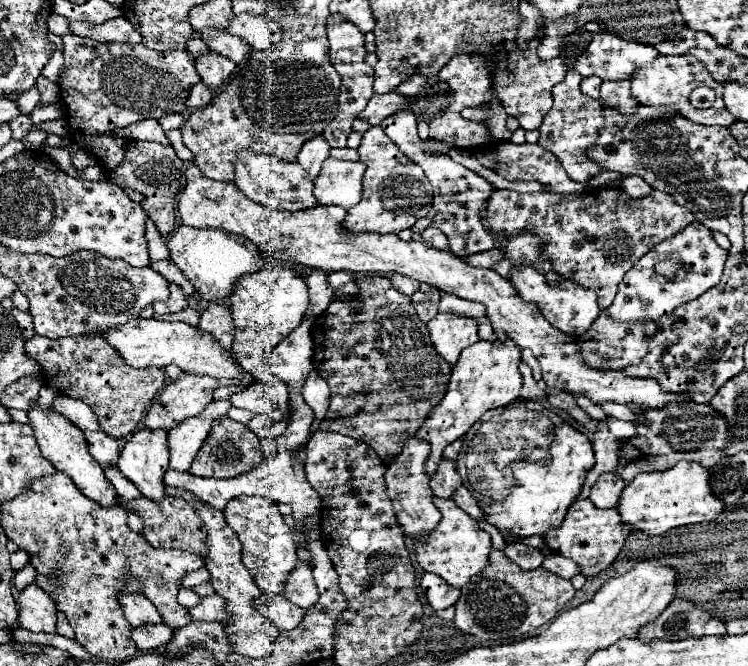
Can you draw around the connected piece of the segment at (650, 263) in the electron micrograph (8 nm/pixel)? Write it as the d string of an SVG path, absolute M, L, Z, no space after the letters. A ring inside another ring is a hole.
M694 221L684 231L672 235L672 239L664 239L658 245L652 247L622 279L614 303L608 307L612 319L620 321L632 321L632 319L654 319L660 315L668 315L668 311L674 311L676 307L684 305L690 299L698 299L702 293L706 293L710 287L714 287L720 277L726 263L728 251L724 251L712 237L712 231L706 229L702 223ZM668 257L680 257L686 265L682 267L680 275L676 275L674 281L666 281L664 277L654 275L654 263Z

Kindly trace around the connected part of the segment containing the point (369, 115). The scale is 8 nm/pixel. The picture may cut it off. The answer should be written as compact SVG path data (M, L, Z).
M384 93L384 95L372 95L368 105L358 113L358 119L364 119L368 125L378 125L380 119L386 119L388 115L394 115L396 111L412 107L412 101L398 93Z

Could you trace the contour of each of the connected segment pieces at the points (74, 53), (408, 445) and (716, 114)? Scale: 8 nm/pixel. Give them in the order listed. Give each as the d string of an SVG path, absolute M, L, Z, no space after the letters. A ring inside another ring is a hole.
M62 35L64 43L64 71L58 77L58 85L62 91L62 103L66 105L68 117L86 117L88 119L88 141L74 141L86 153L90 153L100 165L114 173L116 167L124 161L126 141L114 137L114 129L124 129L136 121L148 117L162 117L166 113L184 113L184 101L194 83L200 81L196 75L194 61L186 55L186 51L154 51L144 45L128 45L128 43L96 43L76 35Z
M410 437L404 441L404 449L400 455L396 455L396 463L388 465L386 469L386 483L388 483L388 495L392 499L394 513L398 517L400 527L404 529L408 539L426 539L428 531L436 527L440 521L440 511L432 503L432 489L430 489L430 479L424 475L424 459L428 459L428 443Z
M658 55L652 63L638 67L632 77L630 77L630 93L640 105L666 105L666 107L676 107L678 113L682 113L686 119L702 125L722 125L728 127L732 121L732 115L728 115L728 109L724 107L722 101L722 85L712 79L704 63L692 55ZM696 87L712 87L716 91L716 101L710 109L694 109L690 103L690 93Z

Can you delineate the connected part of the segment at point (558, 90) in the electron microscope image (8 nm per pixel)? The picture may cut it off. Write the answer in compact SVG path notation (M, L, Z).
M574 69L566 75L566 79L562 83L558 83L552 91L554 95L554 107L548 111L548 115L544 117L542 125L540 125L540 139L538 143L556 155L556 159L562 163L562 167L566 169L568 177L572 181L578 183L586 183L590 181L596 173L600 173L600 167L596 163L592 163L586 157L586 149L596 141L598 129L602 127L602 107L596 99L588 99L582 91L580 91L580 73L576 73Z

